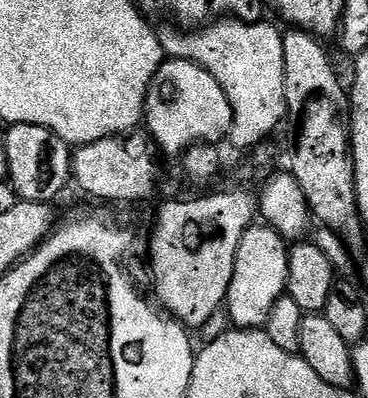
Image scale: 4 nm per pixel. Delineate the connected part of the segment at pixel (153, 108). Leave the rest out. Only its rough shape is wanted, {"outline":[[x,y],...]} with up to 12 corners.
{"outline":[[164,61],[145,126],[164,155],[230,135],[233,108],[205,68]]}

